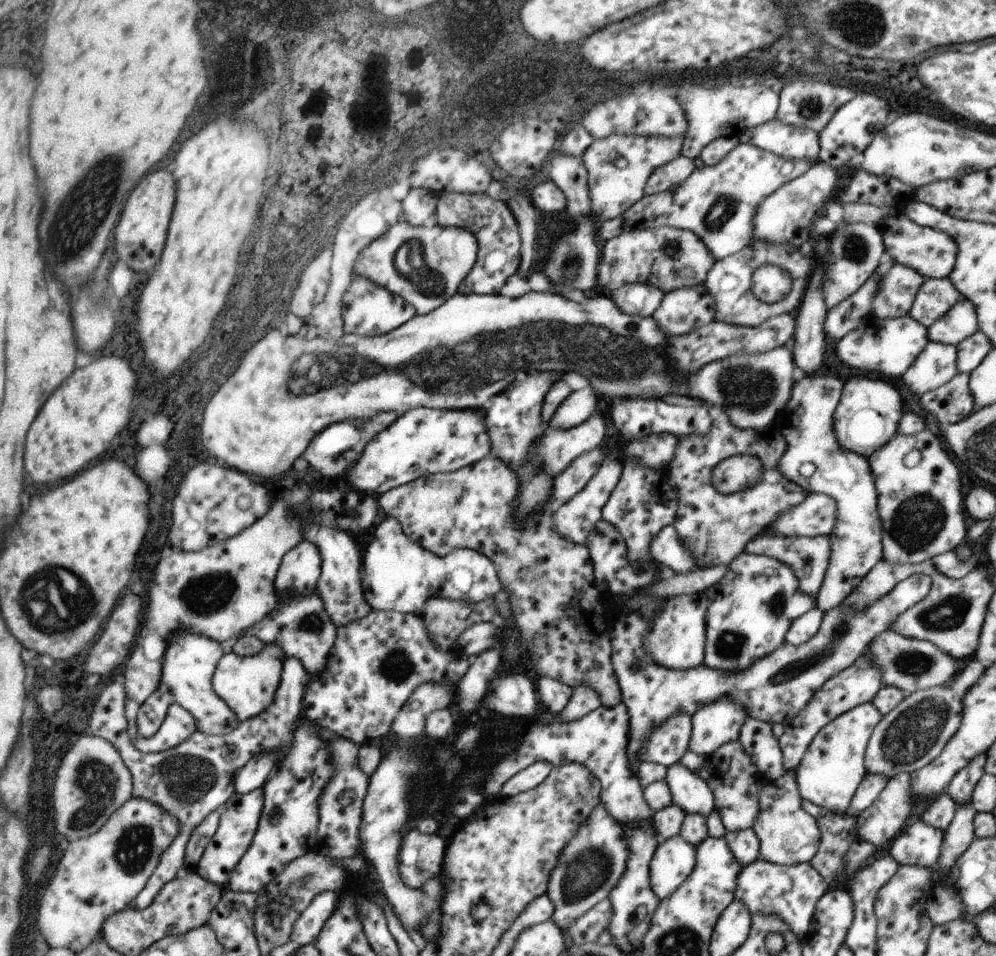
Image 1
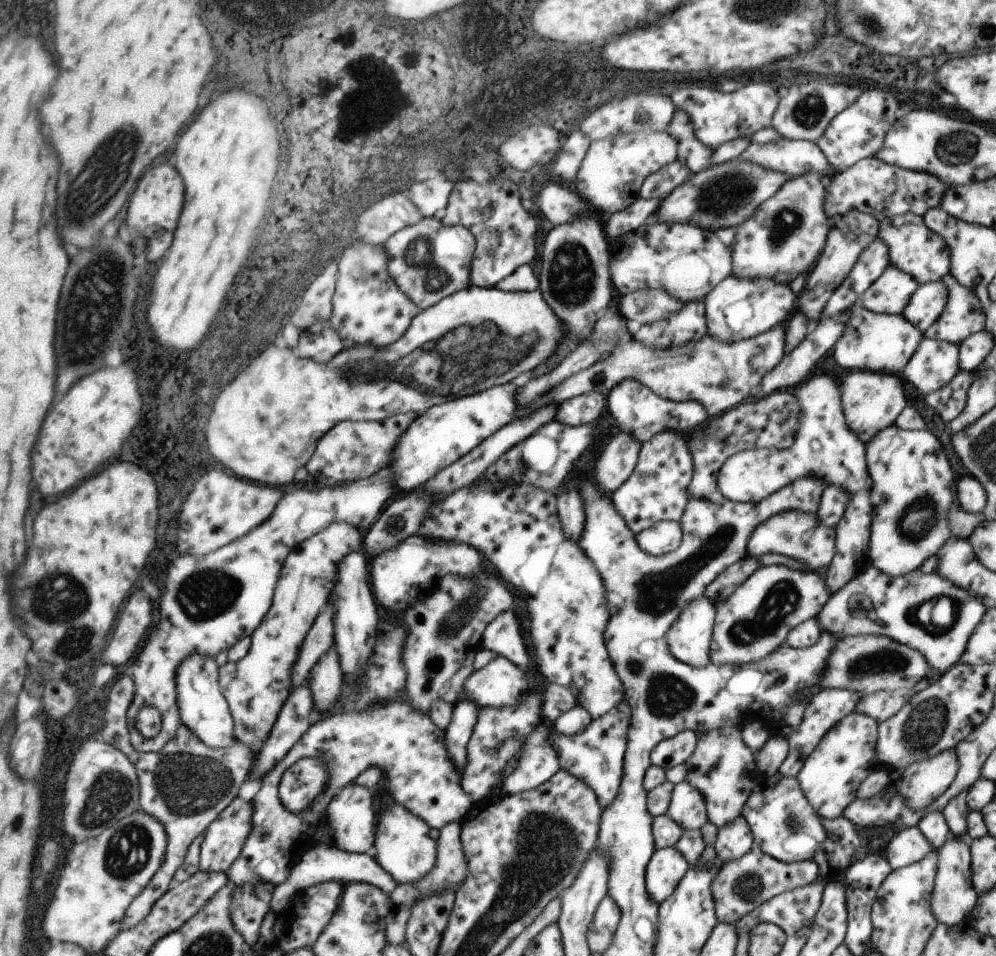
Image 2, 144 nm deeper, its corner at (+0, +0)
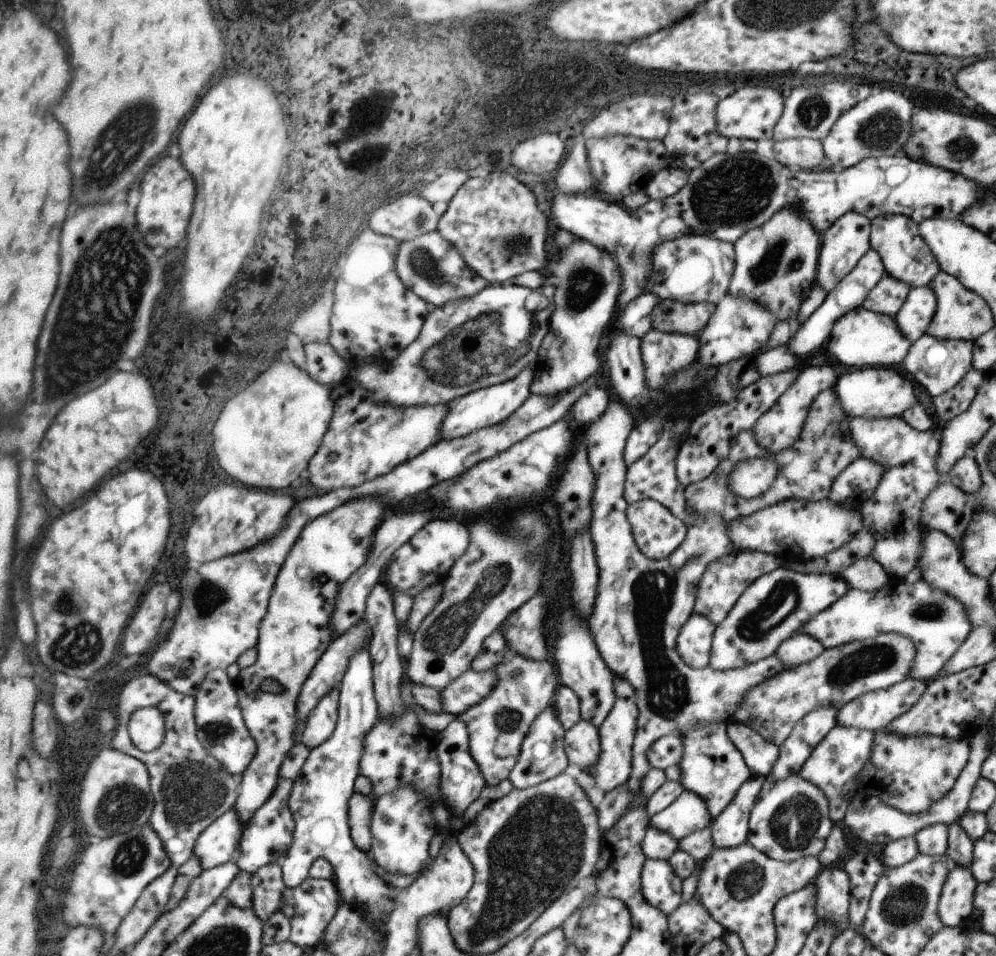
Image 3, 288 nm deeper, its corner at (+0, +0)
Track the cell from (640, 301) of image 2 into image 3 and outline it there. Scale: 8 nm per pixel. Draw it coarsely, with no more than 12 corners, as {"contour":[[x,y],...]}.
{"contour":[[661,300],[653,328],[697,338],[715,304]]}

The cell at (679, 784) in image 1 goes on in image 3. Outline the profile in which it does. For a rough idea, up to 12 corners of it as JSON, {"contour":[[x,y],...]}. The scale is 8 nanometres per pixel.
{"contour":[[683,792],[649,826],[677,842],[703,832],[711,814],[703,798]]}

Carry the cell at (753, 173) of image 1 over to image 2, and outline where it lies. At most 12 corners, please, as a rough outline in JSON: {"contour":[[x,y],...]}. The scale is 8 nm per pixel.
{"contour":[[815,142],[749,144],[739,158],[791,176],[821,174]]}

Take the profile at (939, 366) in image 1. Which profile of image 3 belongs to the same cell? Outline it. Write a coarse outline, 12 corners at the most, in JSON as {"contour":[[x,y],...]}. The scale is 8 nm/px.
{"contour":[[923,334],[899,364],[931,398],[973,368],[971,340]]}

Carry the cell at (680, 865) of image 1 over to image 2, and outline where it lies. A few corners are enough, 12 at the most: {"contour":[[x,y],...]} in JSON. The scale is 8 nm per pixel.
{"contour":[[675,848],[655,850],[645,872],[649,896],[661,904],[689,864]]}

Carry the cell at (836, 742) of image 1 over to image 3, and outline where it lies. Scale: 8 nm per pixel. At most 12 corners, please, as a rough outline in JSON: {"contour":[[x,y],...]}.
{"contour":[[835,726],[799,770],[833,824],[861,792],[875,732]]}

